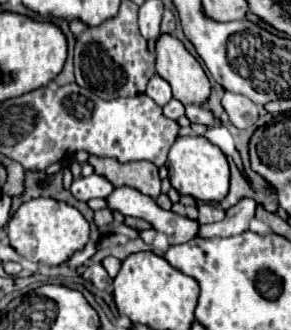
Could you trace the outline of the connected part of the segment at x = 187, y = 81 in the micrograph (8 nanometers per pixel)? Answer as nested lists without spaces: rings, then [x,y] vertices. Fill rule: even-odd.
[[[162,35],[156,43],[156,73],[170,83],[172,97],[184,105],[204,105],[210,97],[210,81],[194,55],[172,35]]]

